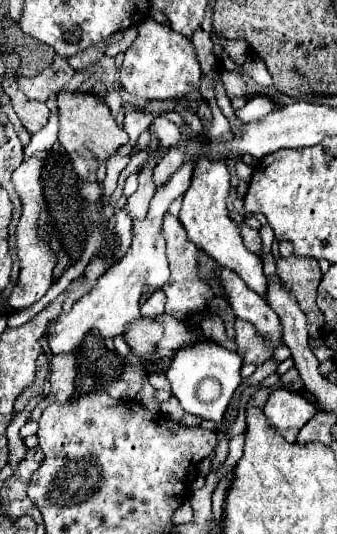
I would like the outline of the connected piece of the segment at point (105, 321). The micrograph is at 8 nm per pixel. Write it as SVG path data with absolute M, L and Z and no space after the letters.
M193 160L185 162L175 172L175 176L171 176L171 180L153 196L147 218L133 222L133 244L129 252L121 260L109 266L109 270L97 280L97 286L89 294L77 300L67 314L63 312L57 318L53 330L49 332L49 346L53 354L75 352L83 344L85 336L91 332L99 334L101 338L113 338L117 334L125 334L127 326L141 316L139 294L143 294L145 284L153 292L153 290L163 288L163 284L169 282L169 266L167 266L167 256L165 256L165 238L161 234L161 222L163 222L163 216L169 204L177 196L183 196L187 192L191 184L191 176L193 176L193 166L195 166Z

